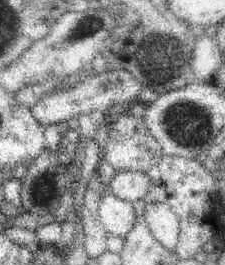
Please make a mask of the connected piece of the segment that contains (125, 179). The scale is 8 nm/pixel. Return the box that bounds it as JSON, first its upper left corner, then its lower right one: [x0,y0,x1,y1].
[110,170,152,204]

